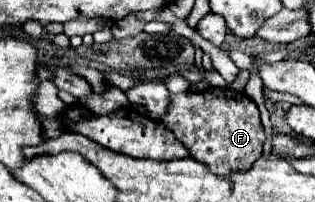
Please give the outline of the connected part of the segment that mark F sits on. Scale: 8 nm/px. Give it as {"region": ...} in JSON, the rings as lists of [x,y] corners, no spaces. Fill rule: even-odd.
{"region":[[[214,89],[172,95],[168,111],[160,121],[190,149],[196,161],[206,163],[210,171],[216,171],[218,175],[252,167],[252,163],[262,155],[262,145],[266,141],[256,103],[248,97],[236,99],[228,93],[216,95]]]}

